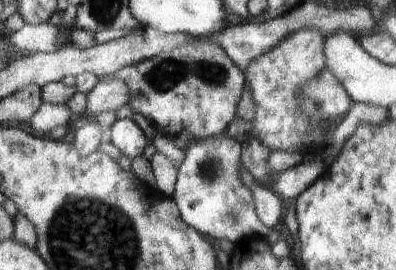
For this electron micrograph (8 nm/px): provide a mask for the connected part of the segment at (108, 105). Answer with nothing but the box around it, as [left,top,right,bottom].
[86,78,131,116]

